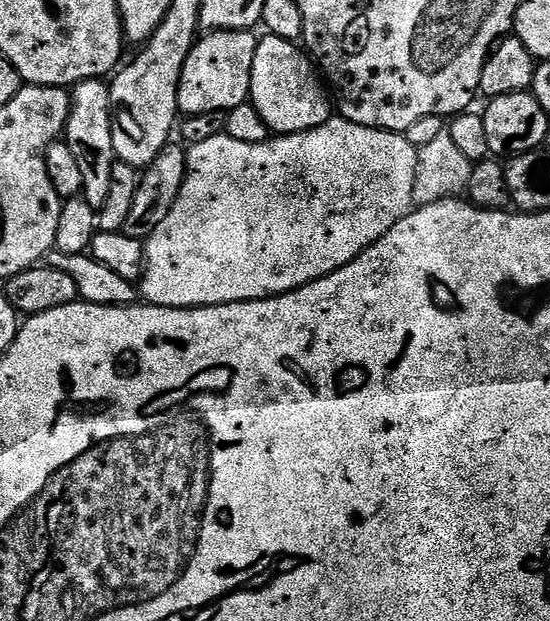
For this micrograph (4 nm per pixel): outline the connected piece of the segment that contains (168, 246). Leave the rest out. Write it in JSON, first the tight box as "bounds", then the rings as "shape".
{"bounds":[139,118,418,308],"shape":[[[330,118],[323,122],[321,126],[315,126],[314,129],[307,129],[305,132],[291,133],[289,135],[274,135],[267,142],[235,142],[235,138],[230,136],[216,136],[215,138],[207,138],[207,142],[199,142],[192,145],[187,152],[187,174],[183,178],[183,186],[179,190],[179,198],[175,198],[175,206],[171,206],[171,214],[167,214],[167,218],[163,218],[163,222],[159,222],[159,226],[155,226],[155,230],[151,233],[148,240],[144,241],[145,246],[145,274],[139,281],[139,292],[143,297],[144,303],[158,304],[164,308],[206,308],[207,306],[219,306],[220,304],[234,304],[235,302],[247,302],[248,300],[266,300],[268,296],[281,296],[285,292],[293,292],[297,288],[301,288],[305,284],[315,282],[319,278],[323,278],[327,274],[331,274],[335,270],[339,270],[343,266],[347,266],[347,262],[351,262],[363,250],[367,250],[375,242],[379,242],[379,238],[383,238],[383,234],[387,234],[387,230],[391,230],[391,226],[395,226],[400,220],[413,211],[412,190],[415,185],[415,166],[417,165],[418,145],[409,141],[408,135],[400,132],[385,132],[381,128],[368,128],[362,124],[356,124],[344,118]]]}

